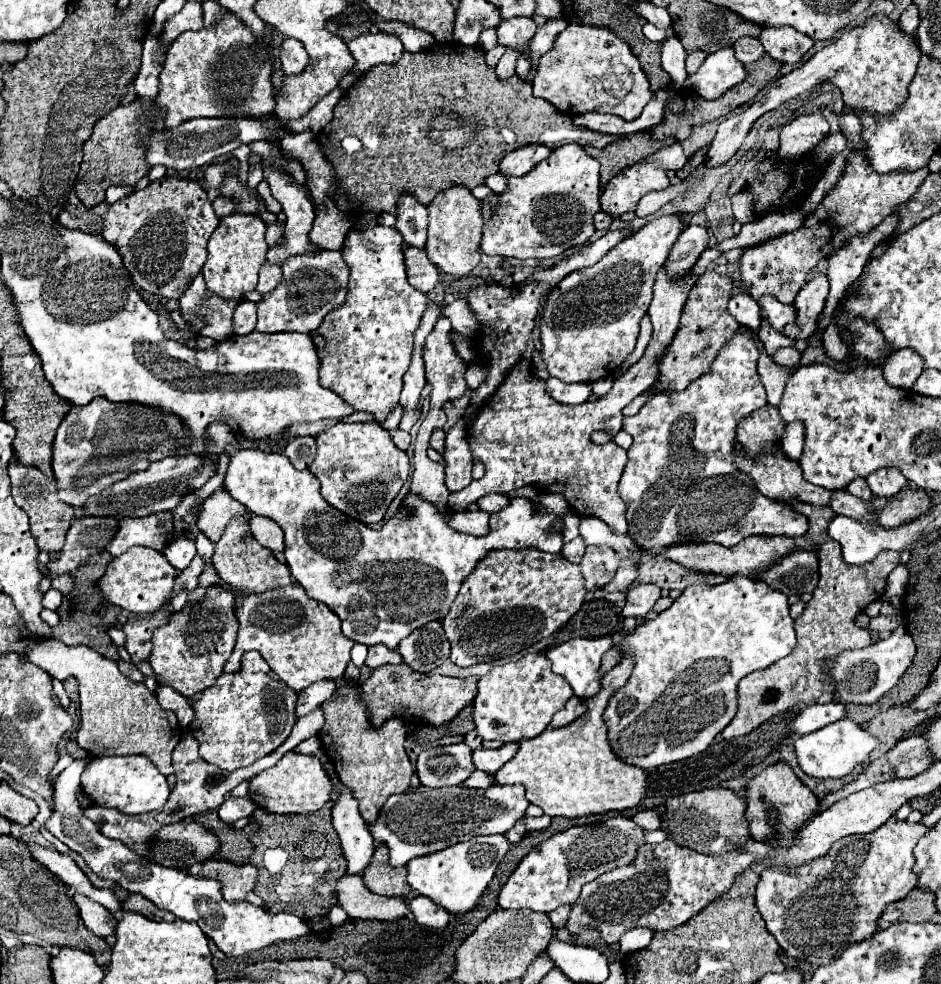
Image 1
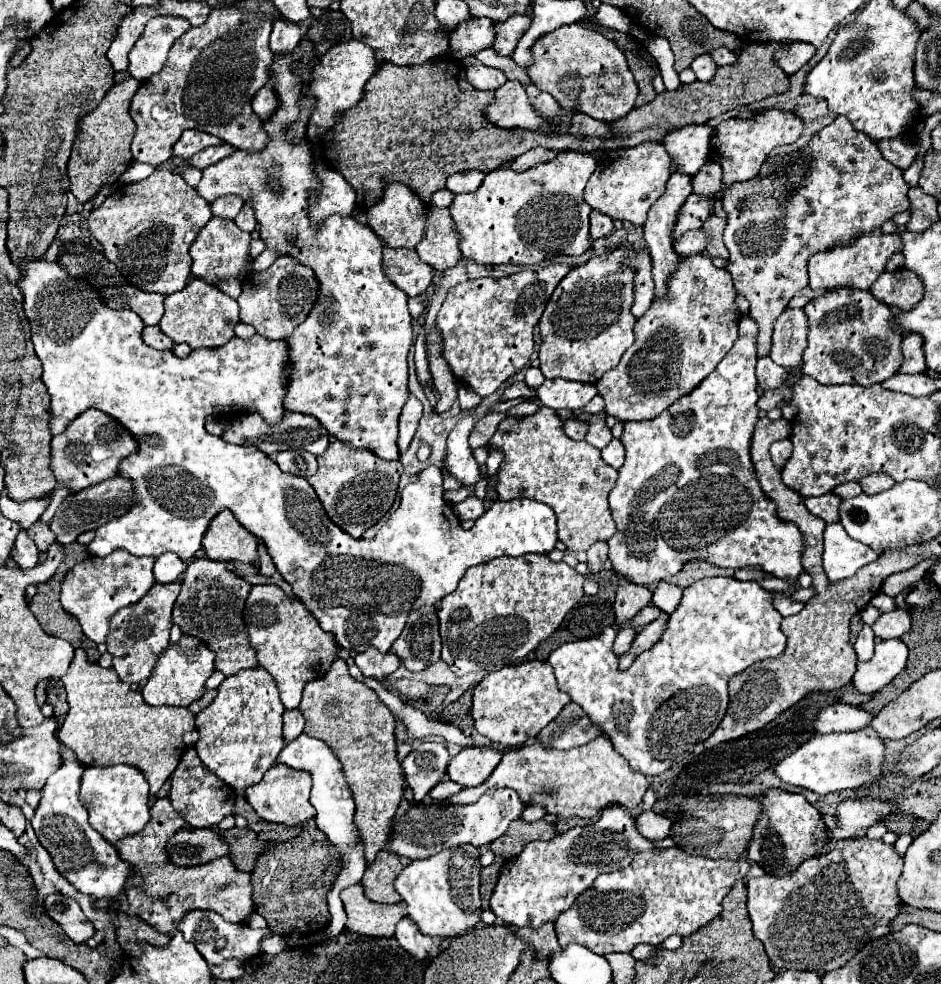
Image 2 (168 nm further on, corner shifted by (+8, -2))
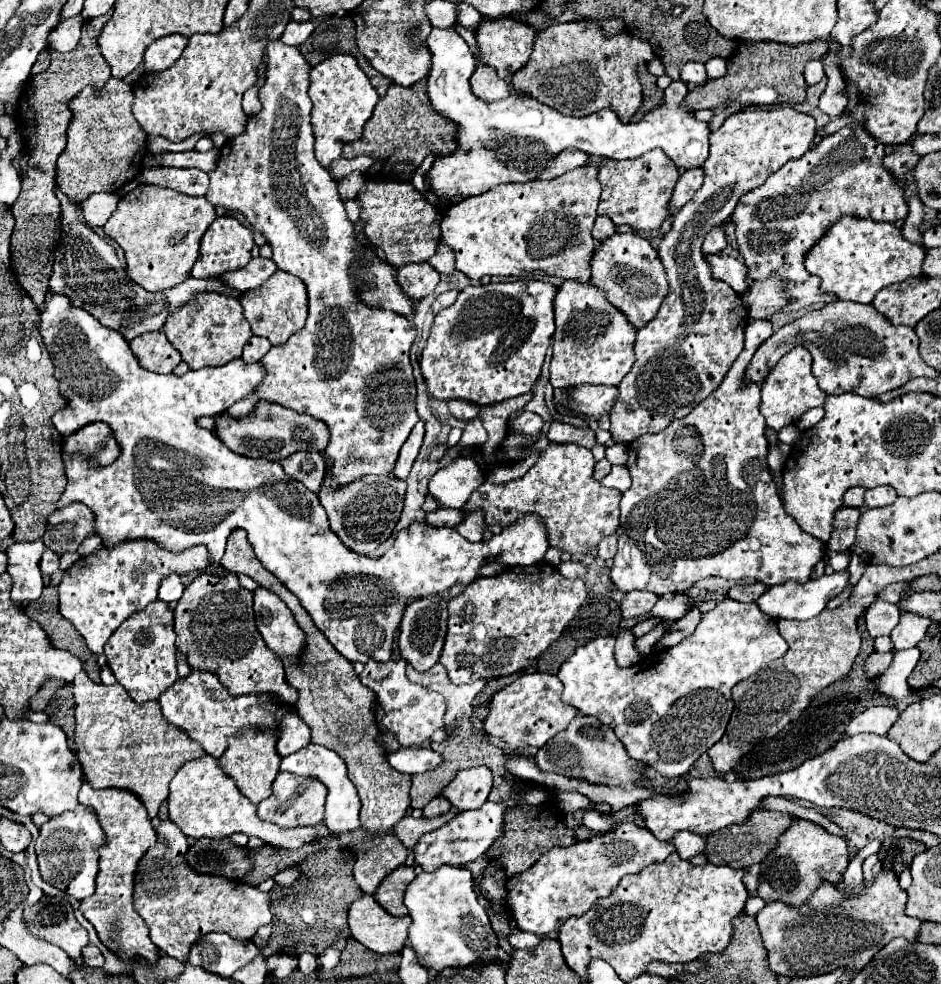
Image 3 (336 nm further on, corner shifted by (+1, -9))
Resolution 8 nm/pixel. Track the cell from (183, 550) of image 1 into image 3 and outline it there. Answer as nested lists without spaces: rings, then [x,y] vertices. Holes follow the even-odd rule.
[[[171,575],[171,577],[165,577],[161,587],[159,587],[159,601],[165,601],[165,603],[175,603],[181,599],[181,593],[183,593],[183,583],[181,583],[181,577],[179,575]]]

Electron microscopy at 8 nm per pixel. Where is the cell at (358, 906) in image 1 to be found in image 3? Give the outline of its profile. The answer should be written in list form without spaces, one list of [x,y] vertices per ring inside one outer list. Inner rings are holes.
[[[363,895],[349,907],[351,937],[379,955],[401,951],[407,943],[409,925],[411,917],[389,915],[373,895]]]

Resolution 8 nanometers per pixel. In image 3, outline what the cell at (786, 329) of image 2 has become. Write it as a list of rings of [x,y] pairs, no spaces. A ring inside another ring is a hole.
[[[795,347],[791,349],[781,361],[779,365],[775,365],[775,369],[771,369],[771,373],[767,375],[767,379],[761,385],[761,405],[759,411],[767,421],[767,427],[777,431],[787,427],[787,425],[795,425],[799,421],[799,417],[809,411],[811,407],[823,407],[827,393],[823,393],[817,385],[817,379],[811,373],[811,353],[803,347]]]

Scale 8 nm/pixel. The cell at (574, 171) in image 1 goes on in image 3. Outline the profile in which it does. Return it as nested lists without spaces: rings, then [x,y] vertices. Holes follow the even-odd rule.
[[[593,165],[573,169],[553,181],[529,181],[521,185],[501,185],[477,197],[467,197],[449,207],[441,221],[441,243],[455,253],[455,269],[469,279],[489,277],[525,277],[519,273],[543,271],[549,277],[575,279],[587,283],[591,275],[591,257],[595,241],[591,237],[593,221],[597,217],[601,185],[597,181],[597,169]]]

